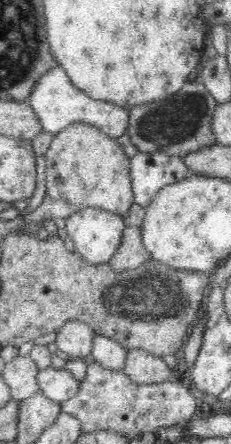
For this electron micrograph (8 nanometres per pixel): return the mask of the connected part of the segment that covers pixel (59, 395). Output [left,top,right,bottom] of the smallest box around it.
[37,365,79,403]

